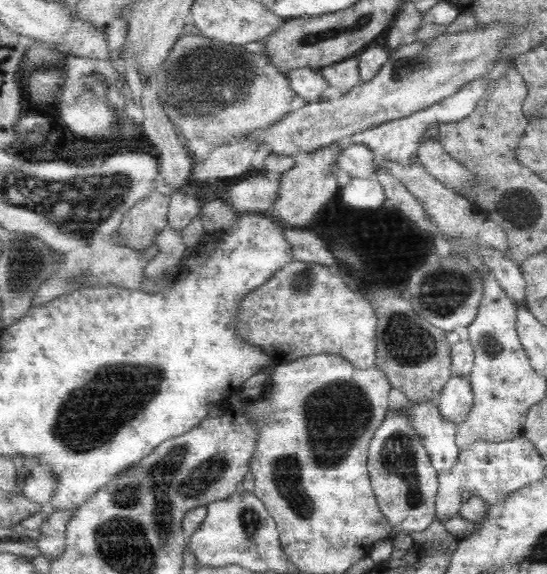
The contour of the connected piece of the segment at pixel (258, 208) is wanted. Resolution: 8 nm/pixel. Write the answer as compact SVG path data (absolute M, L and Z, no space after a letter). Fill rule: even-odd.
M266 175L254 176L236 182L223 198L238 213L258 213L266 211L275 203L279 188L280 183L268 180Z

